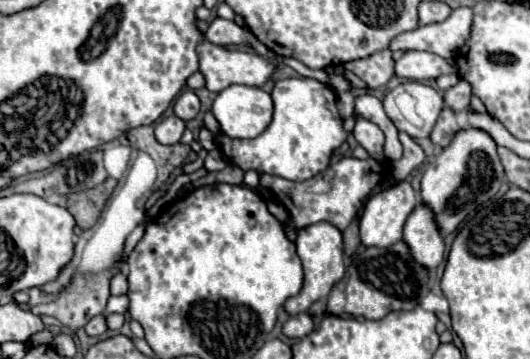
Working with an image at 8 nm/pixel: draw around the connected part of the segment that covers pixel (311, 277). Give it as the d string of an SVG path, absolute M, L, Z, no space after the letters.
M320 222L320 224L306 226L306 228L298 228L296 230L296 248L298 248L298 256L300 256L302 266L304 266L304 286L296 296L292 296L284 302L284 310L290 316L306 312L312 306L312 302L316 302L320 298L326 298L330 294L330 290L344 276L342 234L336 226L328 226L326 222Z

